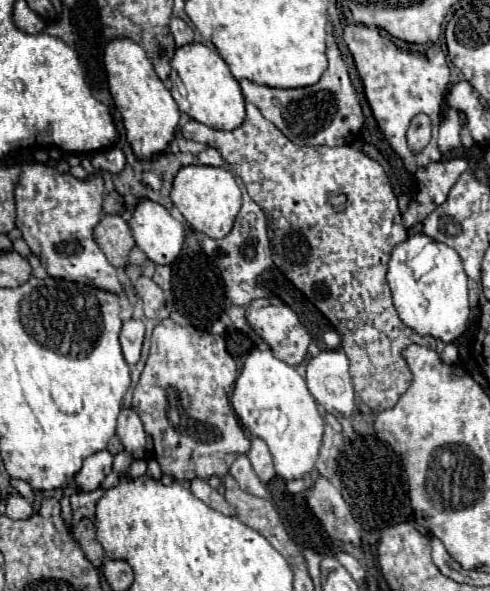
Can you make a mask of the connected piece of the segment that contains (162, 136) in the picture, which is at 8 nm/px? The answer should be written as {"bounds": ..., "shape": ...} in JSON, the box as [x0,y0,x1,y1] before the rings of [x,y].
{"bounds":[104,38,180,160],"shape":[[[116,38],[108,42],[104,52],[104,66],[108,74],[110,94],[114,98],[116,108],[122,114],[122,122],[126,128],[126,138],[136,154],[138,160],[152,160],[168,150],[170,142],[174,140],[180,110],[176,100],[172,98],[170,90],[162,84],[156,76],[152,62],[148,60],[146,52],[128,38]]]}

